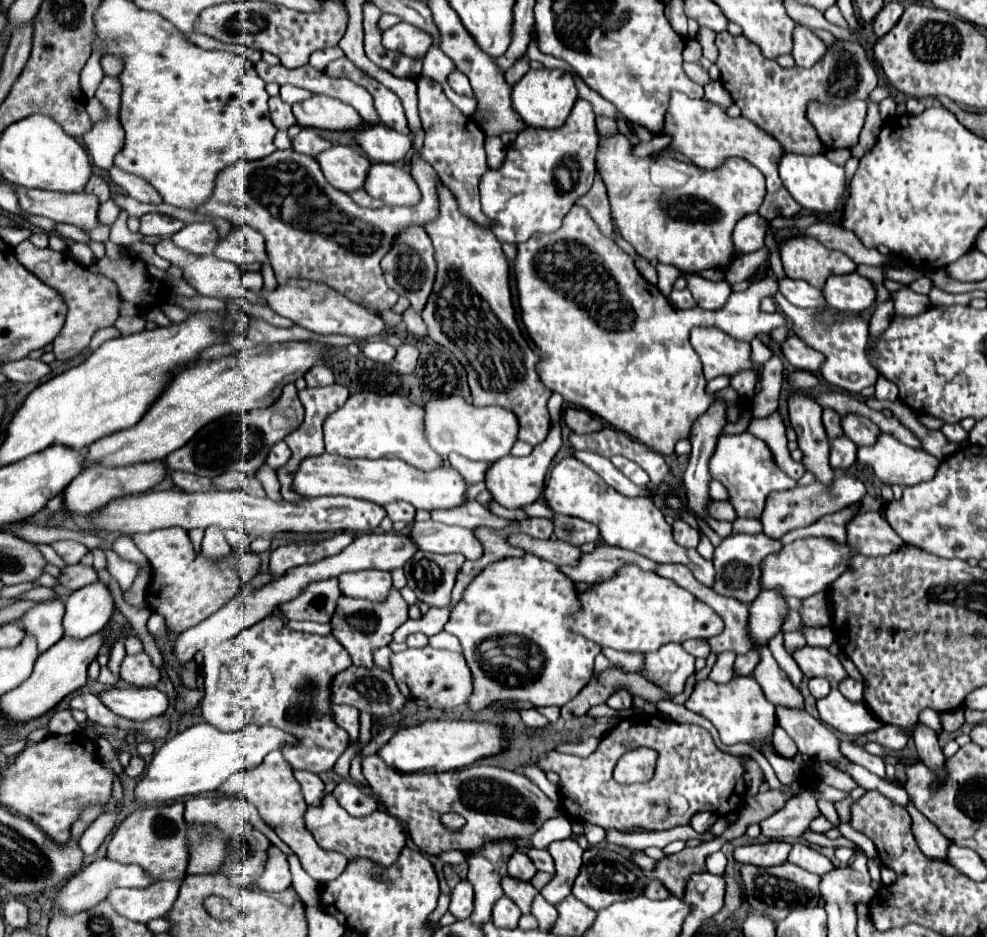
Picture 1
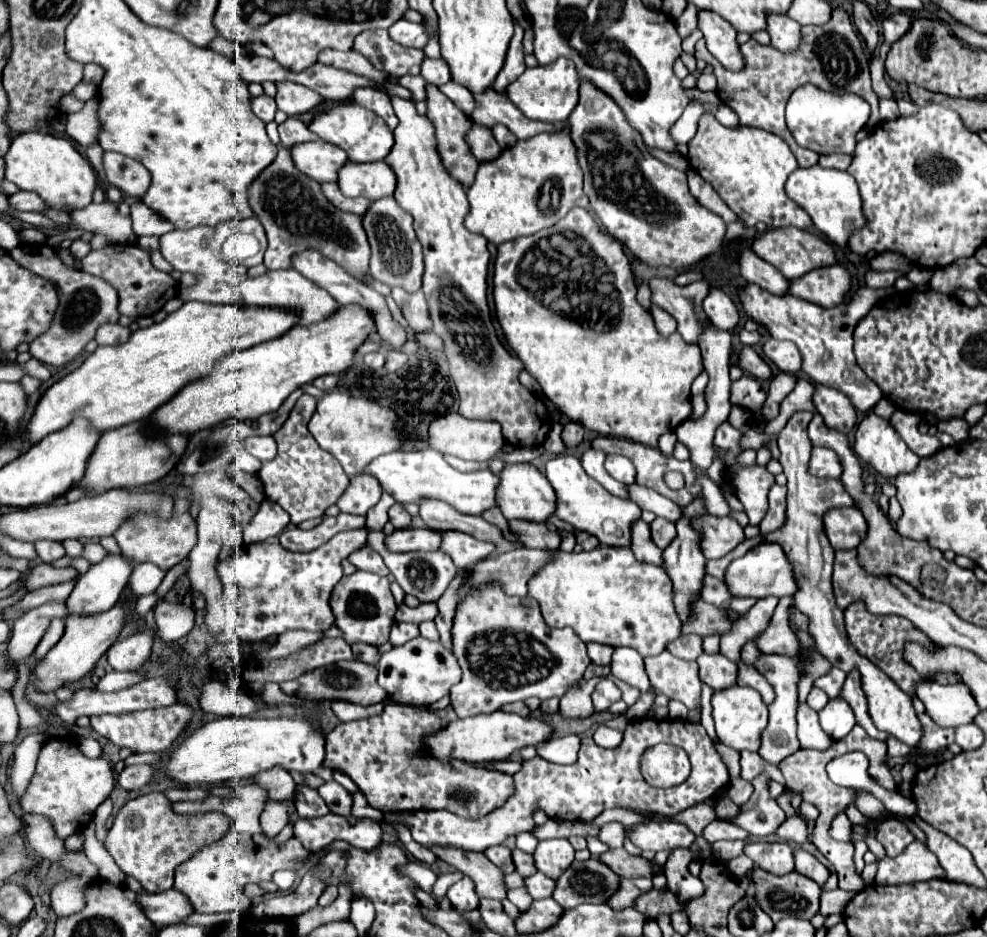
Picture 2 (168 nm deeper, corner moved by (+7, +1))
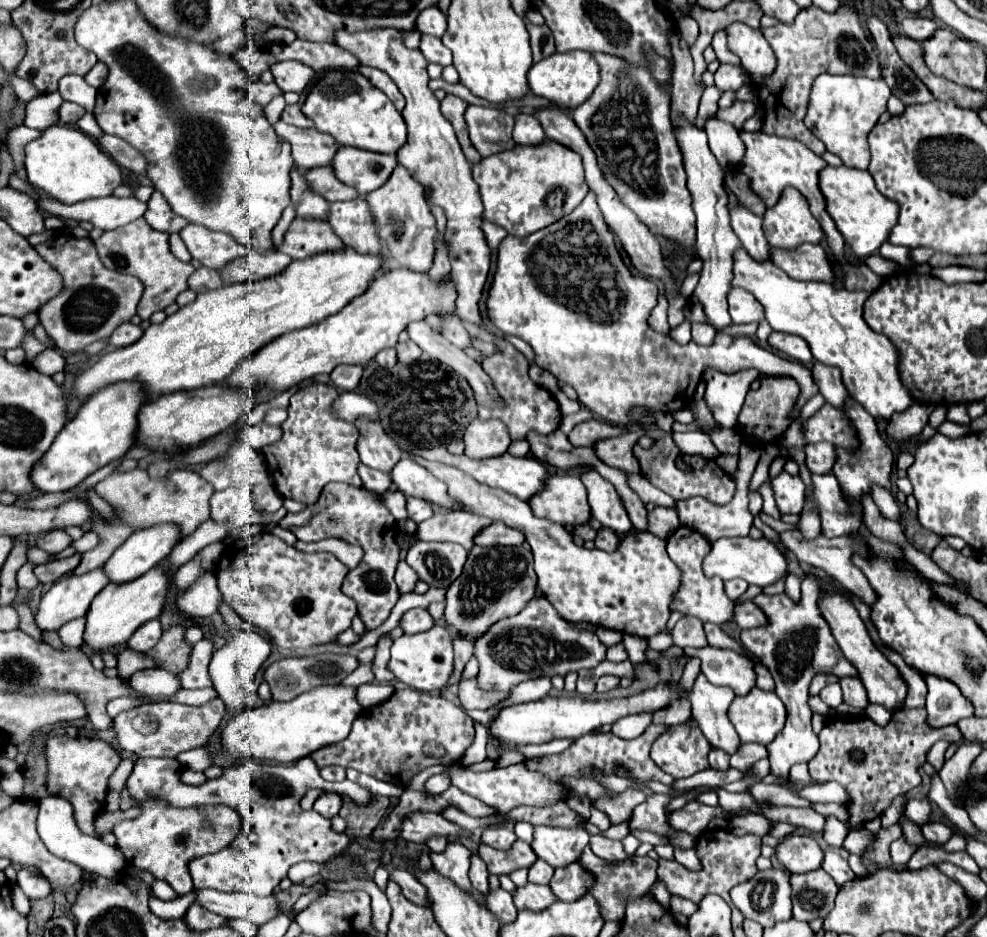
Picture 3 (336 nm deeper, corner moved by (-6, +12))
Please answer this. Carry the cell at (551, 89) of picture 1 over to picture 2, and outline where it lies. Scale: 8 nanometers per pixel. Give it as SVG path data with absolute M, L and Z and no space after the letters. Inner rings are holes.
M558 59L546 67L534 67L526 69L508 89L510 101L532 121L544 121L544 123L564 123L574 107L578 105L578 75L574 63L570 59Z

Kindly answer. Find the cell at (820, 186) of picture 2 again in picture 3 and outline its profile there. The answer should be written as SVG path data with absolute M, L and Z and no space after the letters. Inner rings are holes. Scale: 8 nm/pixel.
M827 166L819 174L819 184L827 200L827 212L835 220L837 230L843 234L851 250L859 258L865 258L877 252L881 244L887 242L887 236L891 234L895 220L899 218L899 206L887 200L881 192L877 192L875 182L867 170L855 170L847 166L839 166L839 168Z

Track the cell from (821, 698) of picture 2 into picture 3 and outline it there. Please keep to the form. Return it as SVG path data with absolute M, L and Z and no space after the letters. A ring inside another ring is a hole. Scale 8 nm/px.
M835 682L835 684L827 684L827 686L821 690L819 698L821 698L829 708L837 708L839 704L843 704L843 692L841 692L841 688L839 688L837 682Z

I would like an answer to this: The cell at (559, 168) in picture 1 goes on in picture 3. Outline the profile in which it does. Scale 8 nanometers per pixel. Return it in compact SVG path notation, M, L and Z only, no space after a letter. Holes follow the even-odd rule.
M547 140L541 146L515 146L483 158L473 164L471 174L479 186L485 220L503 226L517 238L525 238L571 214L589 192L581 156L553 140Z

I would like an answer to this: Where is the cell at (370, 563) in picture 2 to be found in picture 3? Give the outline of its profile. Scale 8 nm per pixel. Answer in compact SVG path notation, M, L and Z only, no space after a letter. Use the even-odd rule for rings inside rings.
M327 538L327 540L321 540L321 542L313 542L313 544L305 544L305 542L297 540L293 546L297 550L301 550L301 552L331 552L349 570L353 570L359 564L361 556L363 556L363 550L359 546L347 544L347 542L339 540L339 538Z

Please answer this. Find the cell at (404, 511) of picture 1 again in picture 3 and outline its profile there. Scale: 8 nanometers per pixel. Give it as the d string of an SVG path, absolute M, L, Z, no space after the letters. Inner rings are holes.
M407 498L407 512L409 512L409 518L417 524L433 516L431 504L427 500L419 500L419 498Z

